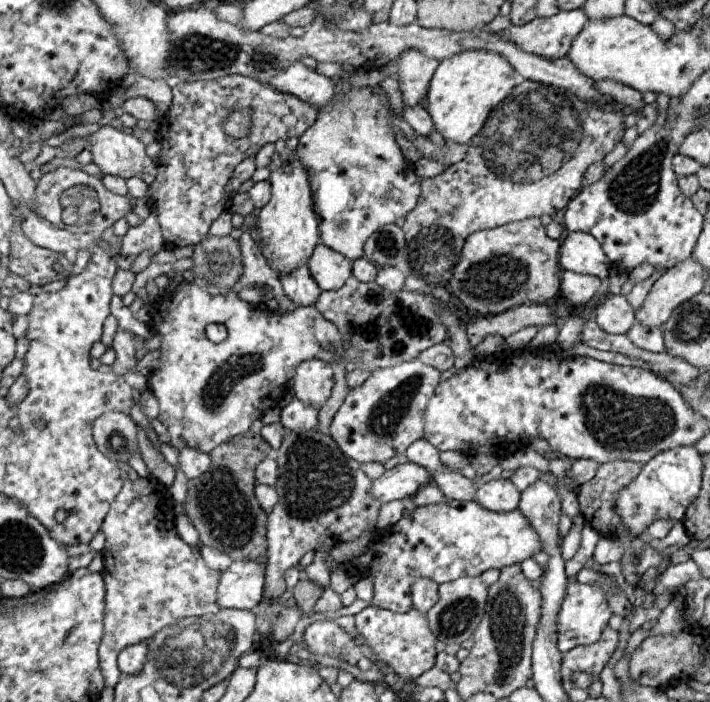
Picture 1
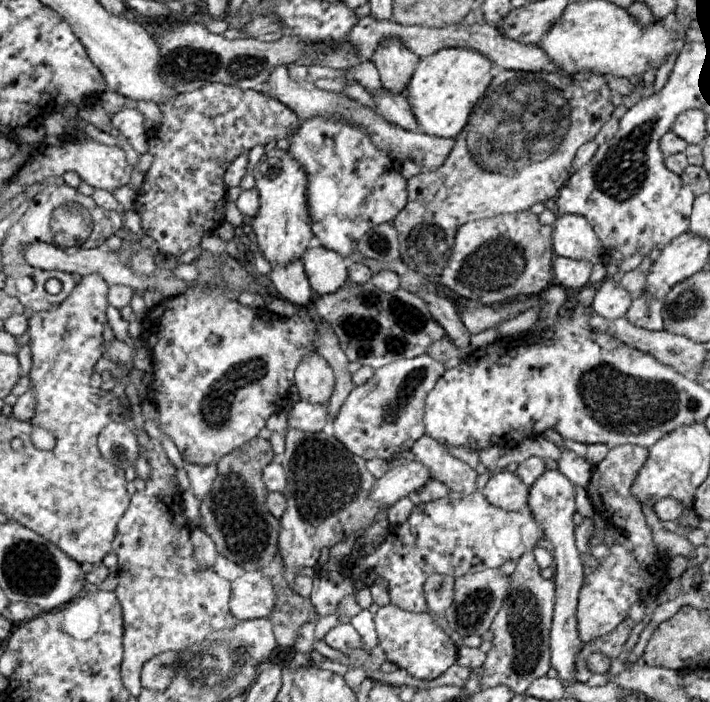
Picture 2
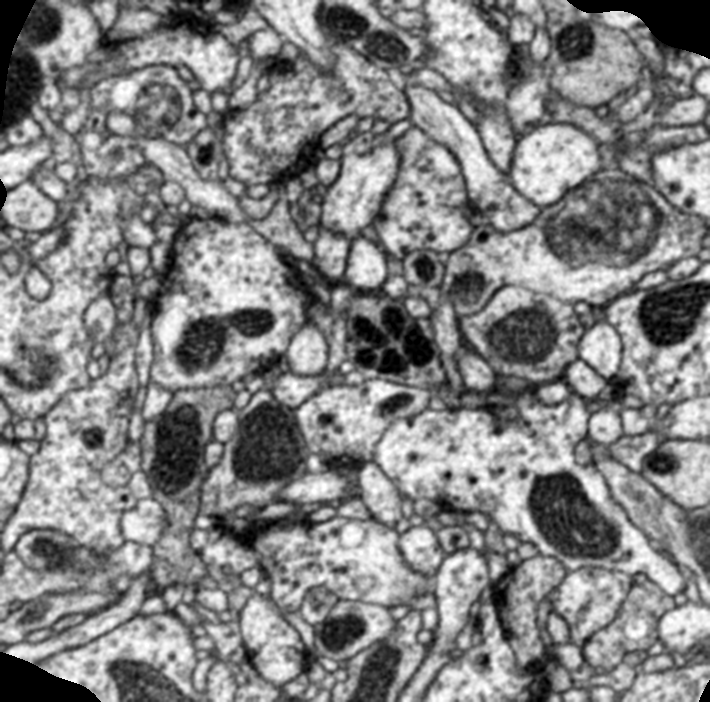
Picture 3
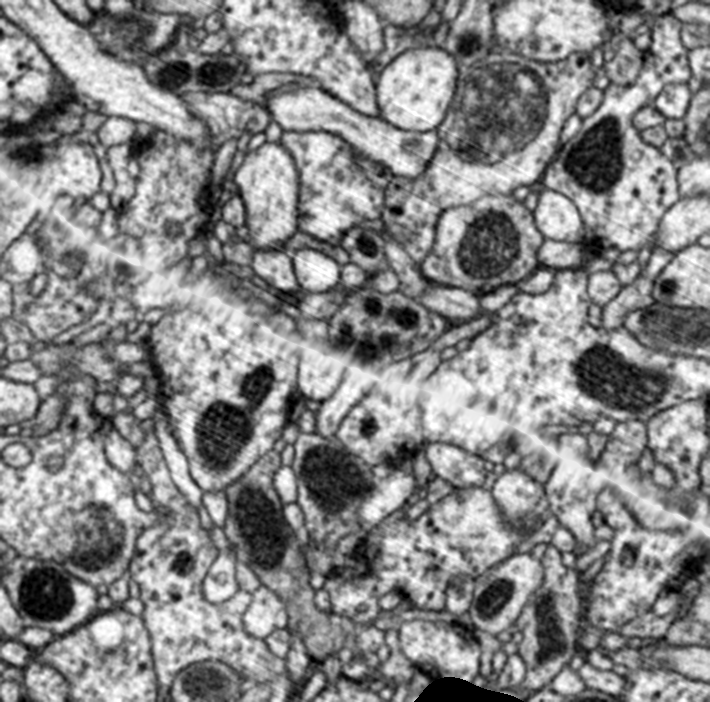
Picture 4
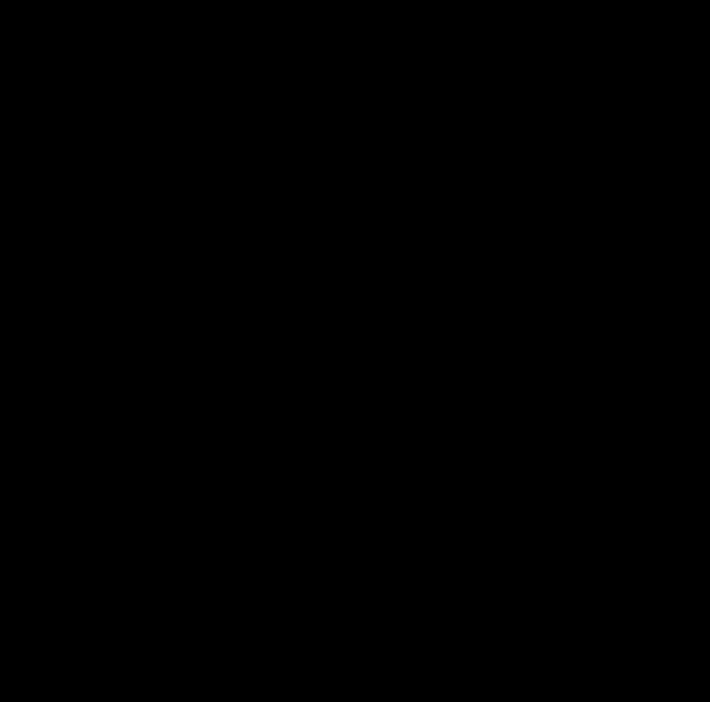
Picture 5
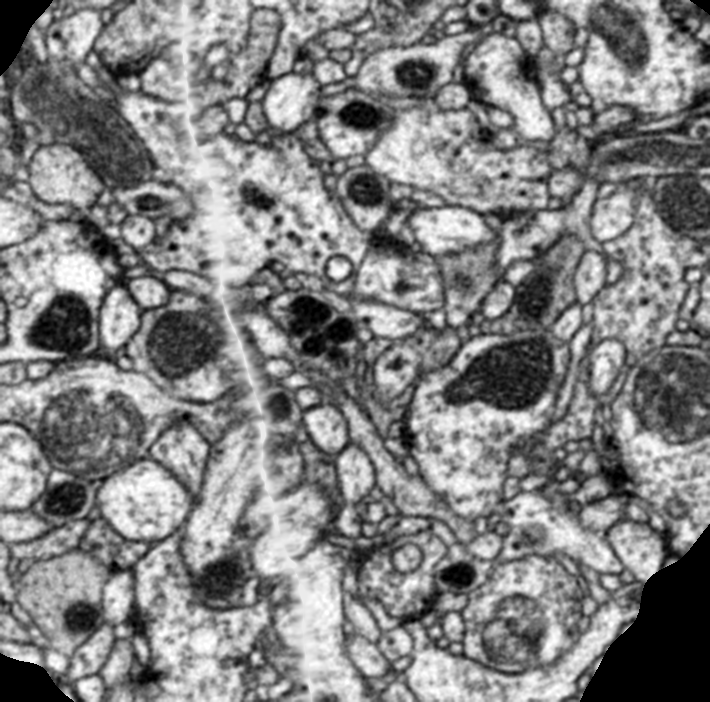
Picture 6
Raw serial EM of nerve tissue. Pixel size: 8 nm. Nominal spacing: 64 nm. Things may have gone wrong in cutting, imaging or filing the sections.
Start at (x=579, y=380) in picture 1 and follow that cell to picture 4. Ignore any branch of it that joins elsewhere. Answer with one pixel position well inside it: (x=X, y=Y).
(x=540, y=363)

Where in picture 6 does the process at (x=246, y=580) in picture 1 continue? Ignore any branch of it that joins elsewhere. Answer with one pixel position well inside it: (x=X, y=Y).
(x=609, y=217)

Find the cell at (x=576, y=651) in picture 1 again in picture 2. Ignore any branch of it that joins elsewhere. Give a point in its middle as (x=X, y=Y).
(x=611, y=644)

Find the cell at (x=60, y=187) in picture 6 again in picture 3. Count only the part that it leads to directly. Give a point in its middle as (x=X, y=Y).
(x=689, y=473)

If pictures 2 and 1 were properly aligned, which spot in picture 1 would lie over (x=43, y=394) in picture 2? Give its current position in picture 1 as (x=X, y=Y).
(x=41, y=374)

